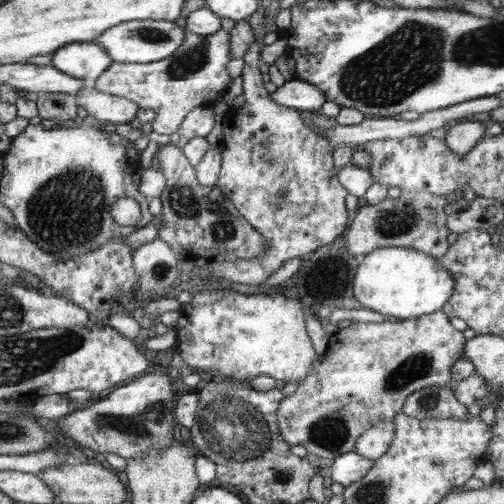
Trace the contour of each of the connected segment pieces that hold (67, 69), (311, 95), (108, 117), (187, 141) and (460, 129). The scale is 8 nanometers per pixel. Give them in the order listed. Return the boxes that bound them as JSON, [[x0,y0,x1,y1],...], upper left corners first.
[[52,41,114,82],[272,78,328,113],[77,85,140,126],[170,106,214,147],[444,119,487,155]]

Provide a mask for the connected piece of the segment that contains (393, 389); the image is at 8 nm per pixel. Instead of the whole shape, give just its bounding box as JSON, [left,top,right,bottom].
[277,309,467,458]

